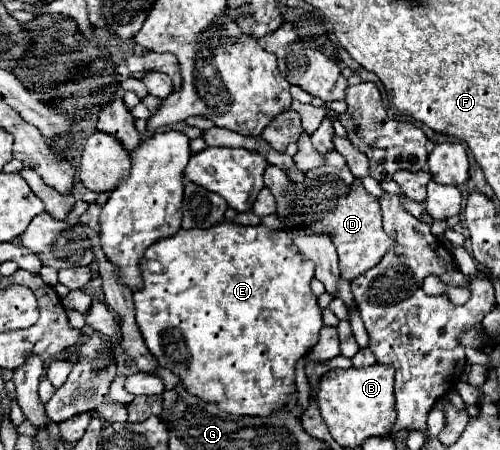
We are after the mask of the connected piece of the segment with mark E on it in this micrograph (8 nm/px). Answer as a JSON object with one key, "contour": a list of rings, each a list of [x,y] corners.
{"contour":[[[223,222],[223,224],[213,226],[213,228],[207,228],[207,230],[201,230],[201,228],[179,230],[175,236],[155,242],[155,244],[145,252],[145,258],[143,258],[143,262],[141,262],[141,272],[143,272],[143,288],[133,294],[133,300],[135,300],[137,324],[139,324],[139,330],[141,330],[141,334],[143,334],[143,340],[145,340],[145,344],[147,344],[147,348],[149,348],[149,352],[157,358],[159,366],[171,370],[171,372],[179,378],[179,384],[181,384],[187,392],[191,392],[191,396],[197,396],[197,398],[203,400],[203,402],[213,402],[217,408],[223,408],[223,412],[231,412],[231,414],[235,414],[235,416],[269,416],[271,412],[281,410],[283,406],[287,406],[291,394],[297,390],[297,388],[295,388],[295,366],[297,366],[297,360],[303,358],[303,356],[317,344],[317,340],[319,340],[319,330],[323,328],[323,320],[321,320],[321,308],[319,308],[319,304],[317,304],[317,296],[311,292],[311,286],[309,286],[309,282],[311,282],[311,278],[313,278],[313,264],[311,264],[311,260],[305,260],[305,258],[303,258],[303,254],[299,252],[299,248],[295,248],[293,240],[291,240],[283,230],[269,230],[269,228],[263,226],[263,224],[259,224],[259,226],[237,226],[237,224],[233,224],[233,222]]]}

